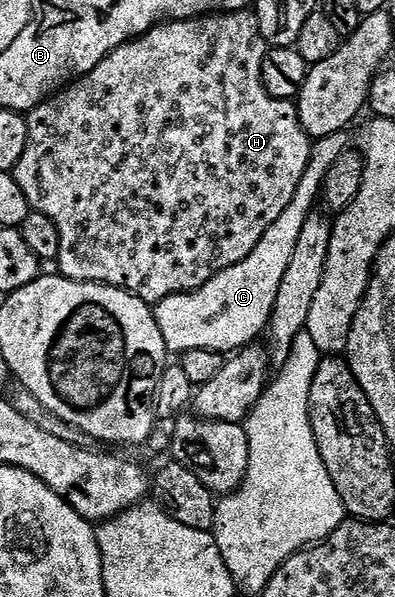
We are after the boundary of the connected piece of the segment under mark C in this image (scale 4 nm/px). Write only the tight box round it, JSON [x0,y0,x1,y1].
[155,132,349,354]

